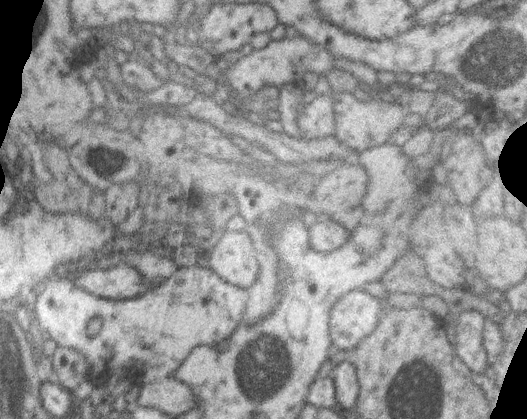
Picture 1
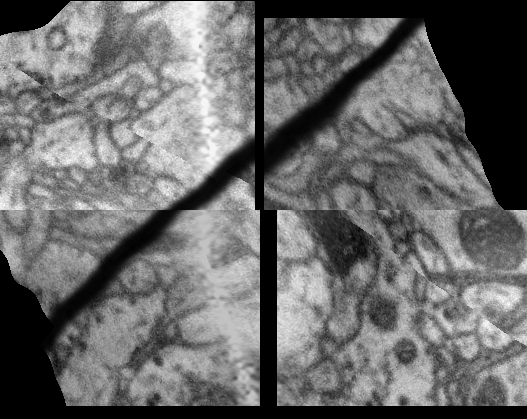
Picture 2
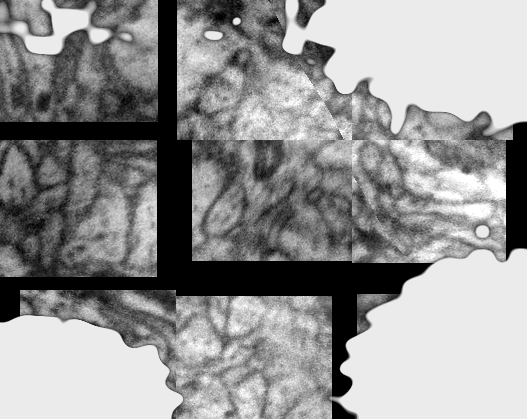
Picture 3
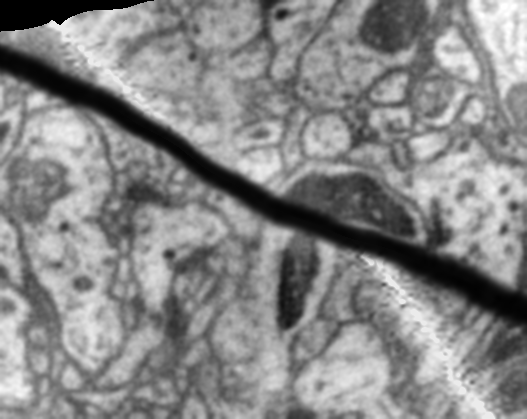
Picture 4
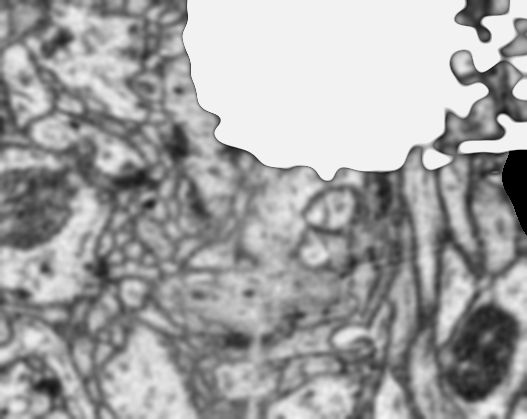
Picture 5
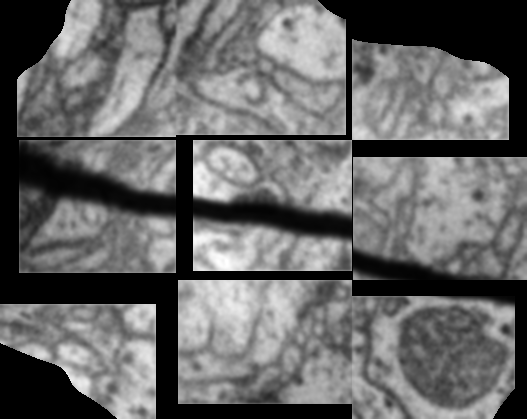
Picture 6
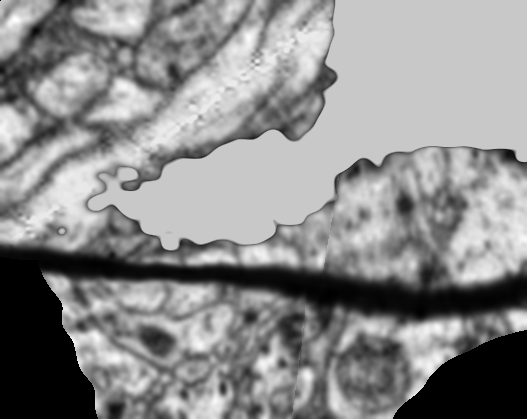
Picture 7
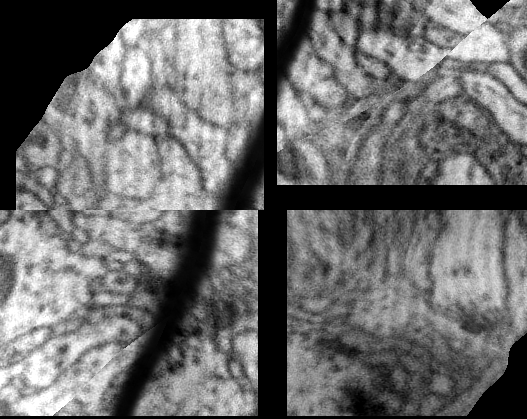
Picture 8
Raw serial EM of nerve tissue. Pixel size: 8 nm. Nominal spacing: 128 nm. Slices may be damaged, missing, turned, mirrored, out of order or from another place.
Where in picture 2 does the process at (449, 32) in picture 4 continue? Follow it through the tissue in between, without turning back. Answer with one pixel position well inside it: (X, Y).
(484, 305)

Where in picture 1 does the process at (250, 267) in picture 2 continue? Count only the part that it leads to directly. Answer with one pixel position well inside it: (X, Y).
(119, 284)

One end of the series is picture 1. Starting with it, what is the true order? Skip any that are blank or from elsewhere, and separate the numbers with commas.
1, 2, 4, 3, 8, 6, 5, 7

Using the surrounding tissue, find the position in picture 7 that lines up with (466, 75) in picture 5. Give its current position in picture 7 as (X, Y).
(40, 108)

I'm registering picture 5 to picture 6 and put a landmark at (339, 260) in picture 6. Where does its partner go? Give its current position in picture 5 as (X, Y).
(193, 182)

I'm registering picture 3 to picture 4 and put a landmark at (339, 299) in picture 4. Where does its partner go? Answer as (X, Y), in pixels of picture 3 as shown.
(212, 134)

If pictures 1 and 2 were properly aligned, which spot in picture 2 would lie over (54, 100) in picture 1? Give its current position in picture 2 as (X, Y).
(65, 282)

